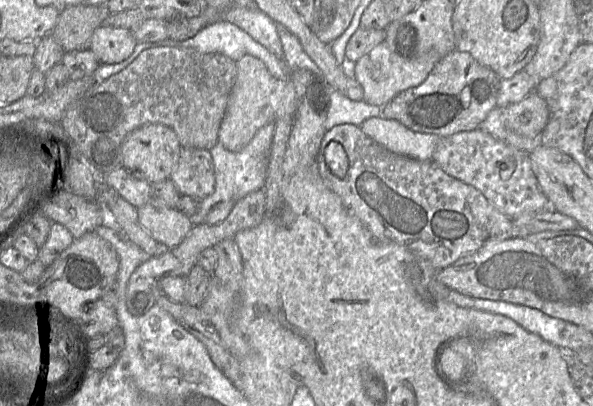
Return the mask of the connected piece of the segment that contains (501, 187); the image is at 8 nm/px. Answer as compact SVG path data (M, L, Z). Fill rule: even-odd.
M477 127L441 137L433 160L448 175L478 189L498 211L516 218L525 213L550 209L532 170L531 151L509 145Z

